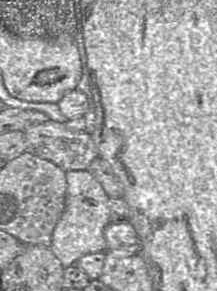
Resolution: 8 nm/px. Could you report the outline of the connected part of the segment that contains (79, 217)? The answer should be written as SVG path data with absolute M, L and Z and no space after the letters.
M67 171L66 182L65 207L54 228L50 244L51 251L63 267L75 265L86 254L107 251L104 228L110 223L109 197L89 171Z

